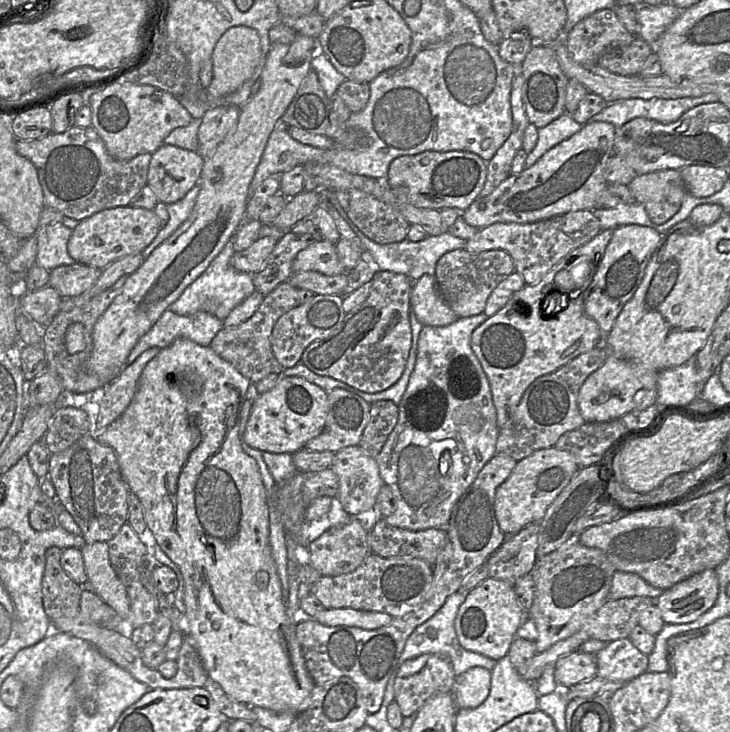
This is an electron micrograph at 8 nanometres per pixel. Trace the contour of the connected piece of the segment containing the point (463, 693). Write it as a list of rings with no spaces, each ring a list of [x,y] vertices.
[[[473,667],[456,676],[453,697],[459,709],[476,708],[488,697],[491,688],[491,670]]]

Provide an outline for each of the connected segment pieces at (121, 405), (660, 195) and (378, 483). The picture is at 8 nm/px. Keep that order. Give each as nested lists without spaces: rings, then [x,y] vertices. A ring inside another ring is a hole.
[[[151,347],[144,351],[131,364],[126,365],[109,385],[96,389],[89,395],[89,400],[98,402],[99,405],[95,424],[96,436],[102,434],[129,405],[144,367],[160,349]]]
[[[672,169],[638,175],[627,186],[655,224],[672,218],[687,193],[681,172]]]
[[[348,446],[335,453],[332,469],[339,480],[337,499],[351,516],[375,508],[384,485],[375,460],[362,448]]]

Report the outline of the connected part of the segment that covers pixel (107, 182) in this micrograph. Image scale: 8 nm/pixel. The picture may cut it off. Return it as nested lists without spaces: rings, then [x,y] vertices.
[[[77,126],[40,139],[17,139],[16,150],[36,167],[44,206],[57,209],[77,221],[105,209],[129,206],[132,199],[147,185],[152,155],[145,153],[127,161],[117,161],[109,155],[95,129]]]

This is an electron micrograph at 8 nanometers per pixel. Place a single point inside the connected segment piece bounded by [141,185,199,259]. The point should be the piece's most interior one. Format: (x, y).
(178, 212)

